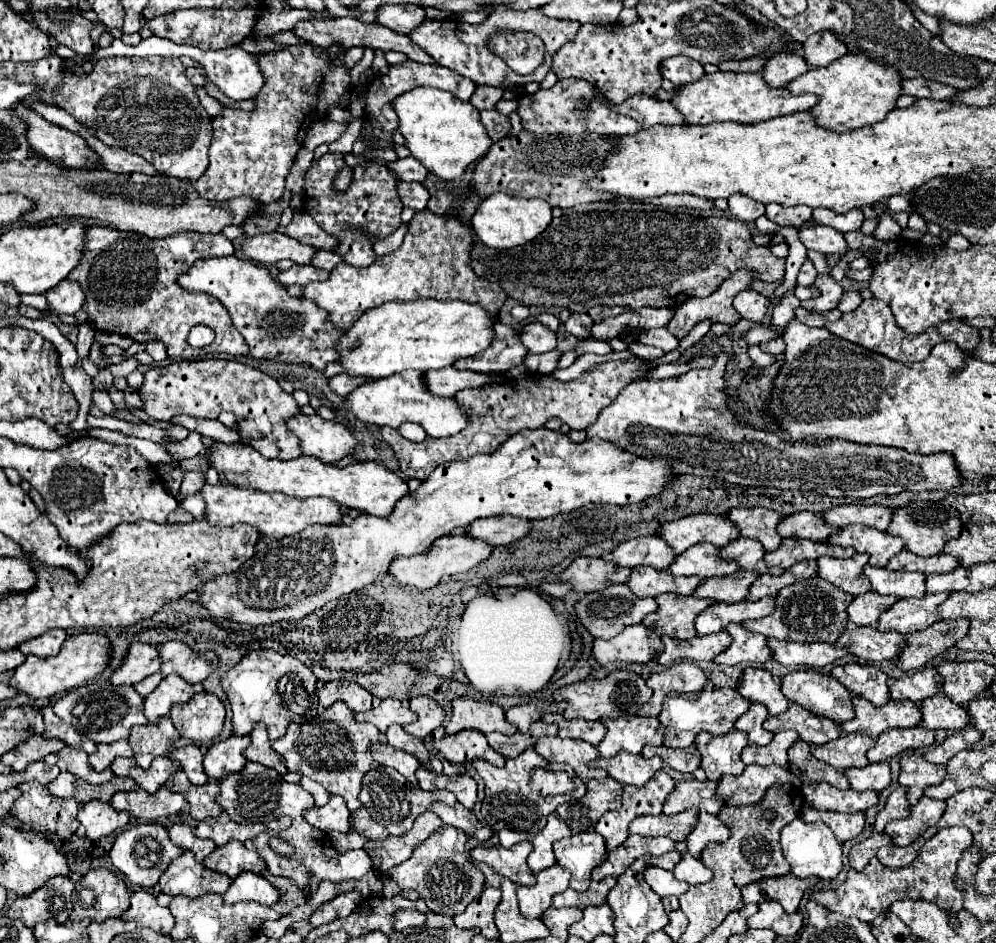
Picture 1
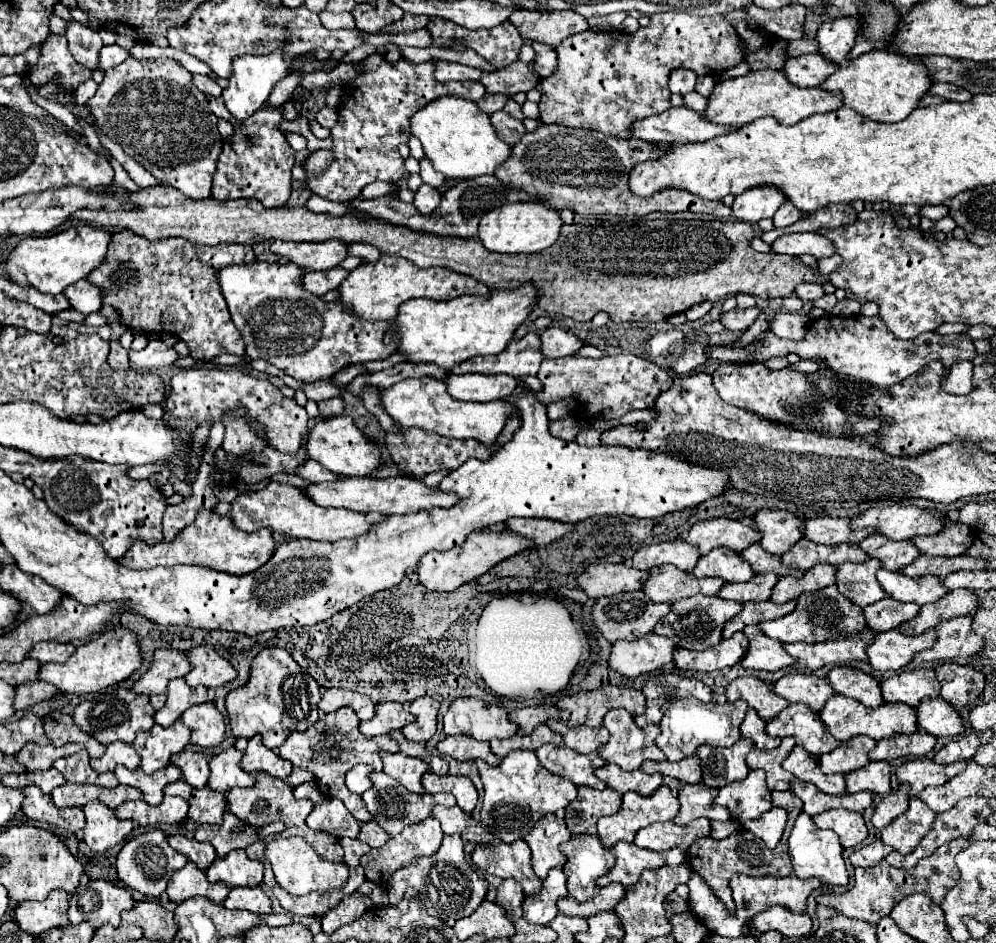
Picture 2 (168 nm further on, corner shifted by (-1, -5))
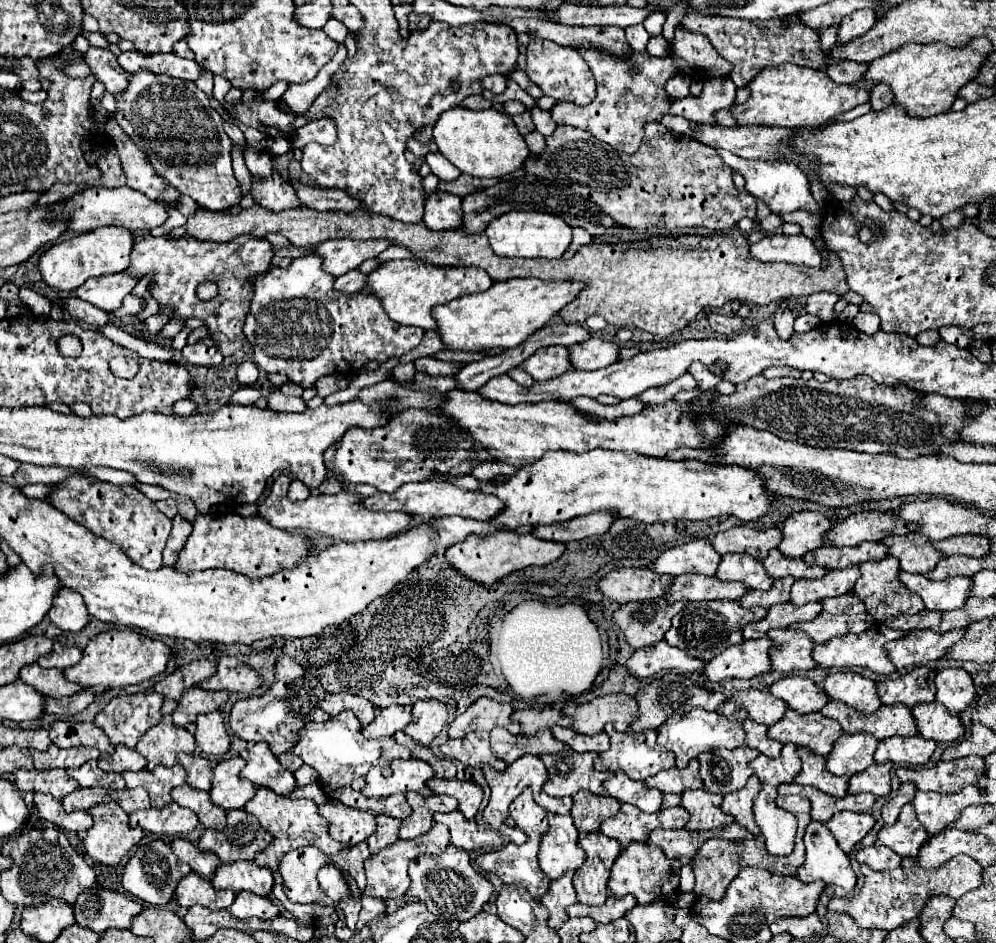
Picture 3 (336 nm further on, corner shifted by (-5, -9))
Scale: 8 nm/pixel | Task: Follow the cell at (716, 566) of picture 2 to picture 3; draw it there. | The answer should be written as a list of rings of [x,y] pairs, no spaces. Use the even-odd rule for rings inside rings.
[[[727,554],[723,556],[717,578],[737,580],[753,590],[771,590],[773,578],[765,572],[759,560],[753,560],[749,554]]]

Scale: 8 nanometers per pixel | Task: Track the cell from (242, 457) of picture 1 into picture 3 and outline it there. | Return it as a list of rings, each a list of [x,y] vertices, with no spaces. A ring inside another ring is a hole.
[[[425,480],[419,484],[403,484],[395,494],[385,494],[377,492],[371,498],[363,500],[365,508],[371,510],[405,510],[409,514],[417,514],[423,518],[435,518],[435,516],[461,516],[461,518],[471,518],[471,520],[491,520],[503,510],[503,502],[493,496],[493,494],[481,494],[465,488],[457,488],[451,482],[445,480]]]

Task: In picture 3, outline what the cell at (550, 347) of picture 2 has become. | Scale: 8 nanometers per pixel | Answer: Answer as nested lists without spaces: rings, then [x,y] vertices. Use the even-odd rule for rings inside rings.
[[[589,338],[577,346],[569,346],[573,368],[577,370],[599,370],[619,360],[619,344],[605,338]]]

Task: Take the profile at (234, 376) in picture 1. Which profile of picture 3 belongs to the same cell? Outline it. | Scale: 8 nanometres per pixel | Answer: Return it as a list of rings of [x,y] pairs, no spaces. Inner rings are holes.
[[[275,390],[269,396],[269,406],[267,408],[277,410],[277,412],[301,412],[301,410],[307,408],[307,404],[301,396],[285,396],[283,392]]]

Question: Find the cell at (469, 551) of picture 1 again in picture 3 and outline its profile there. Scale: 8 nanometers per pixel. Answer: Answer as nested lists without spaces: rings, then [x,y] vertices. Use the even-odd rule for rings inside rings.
[[[501,528],[489,536],[469,534],[463,542],[447,548],[447,558],[467,578],[485,582],[489,586],[489,584],[509,576],[515,570],[523,570],[528,566],[547,566],[547,564],[555,562],[563,552],[565,552],[565,544],[561,544],[561,542],[547,542],[547,540],[533,538],[533,534],[517,534],[513,530]]]

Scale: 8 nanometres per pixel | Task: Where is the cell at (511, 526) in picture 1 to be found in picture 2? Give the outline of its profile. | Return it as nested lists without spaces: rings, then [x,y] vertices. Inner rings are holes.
[[[509,518],[503,524],[505,530],[531,540],[535,546],[545,546],[573,530],[573,524],[563,524],[563,522],[543,520],[543,518]]]

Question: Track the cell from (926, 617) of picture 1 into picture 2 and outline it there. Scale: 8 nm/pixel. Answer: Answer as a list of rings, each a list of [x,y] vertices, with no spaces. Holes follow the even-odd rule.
[[[951,590],[941,600],[933,602],[929,606],[921,606],[917,616],[913,620],[907,620],[901,626],[897,626],[897,630],[905,636],[917,636],[917,634],[923,634],[925,630],[935,628],[937,624],[941,624],[945,620],[971,614],[975,610],[975,606],[977,604],[973,602],[971,590]]]

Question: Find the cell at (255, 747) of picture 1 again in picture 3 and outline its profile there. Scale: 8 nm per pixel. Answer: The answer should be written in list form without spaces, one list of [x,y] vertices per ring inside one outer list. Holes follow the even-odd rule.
[[[265,742],[253,744],[249,748],[247,766],[241,770],[239,776],[253,782],[253,786],[257,788],[269,788],[279,796],[289,796],[297,788],[295,776],[279,764]]]

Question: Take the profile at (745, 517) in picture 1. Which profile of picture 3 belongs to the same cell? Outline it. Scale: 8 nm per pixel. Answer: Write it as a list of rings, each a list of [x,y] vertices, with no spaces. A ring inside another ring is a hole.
[[[797,512],[781,524],[783,542],[779,544],[779,550],[789,558],[797,558],[823,546],[823,536],[831,528],[833,522],[821,512]]]

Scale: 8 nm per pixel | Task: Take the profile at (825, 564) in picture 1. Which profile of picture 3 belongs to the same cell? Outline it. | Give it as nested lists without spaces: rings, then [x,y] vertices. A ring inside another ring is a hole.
[[[885,556],[883,560],[877,560],[877,562],[869,560],[869,562],[863,562],[859,566],[859,570],[861,570],[861,578],[857,580],[853,592],[857,592],[857,596],[867,606],[867,612],[877,622],[885,622],[887,618],[901,616],[901,614],[917,614],[925,608],[923,600],[917,594],[913,594],[911,590],[907,590],[905,584],[899,582],[899,562],[897,562],[897,558]]]

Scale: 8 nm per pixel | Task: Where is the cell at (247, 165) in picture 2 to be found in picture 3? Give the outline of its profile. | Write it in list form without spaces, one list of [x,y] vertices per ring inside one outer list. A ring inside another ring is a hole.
[[[277,172],[267,180],[253,178],[251,196],[255,198],[257,204],[261,204],[263,208],[273,210],[273,212],[301,206],[301,202],[297,202],[297,198],[293,194],[293,188],[289,186],[289,182],[283,180]]]

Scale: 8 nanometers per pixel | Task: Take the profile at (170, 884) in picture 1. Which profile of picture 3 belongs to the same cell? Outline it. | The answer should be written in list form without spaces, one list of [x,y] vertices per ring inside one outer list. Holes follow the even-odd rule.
[[[191,872],[177,884],[175,898],[177,898],[177,904],[183,908],[201,904],[211,910],[221,910],[233,904],[235,894],[231,890],[215,890],[209,880],[199,878],[199,874]]]

